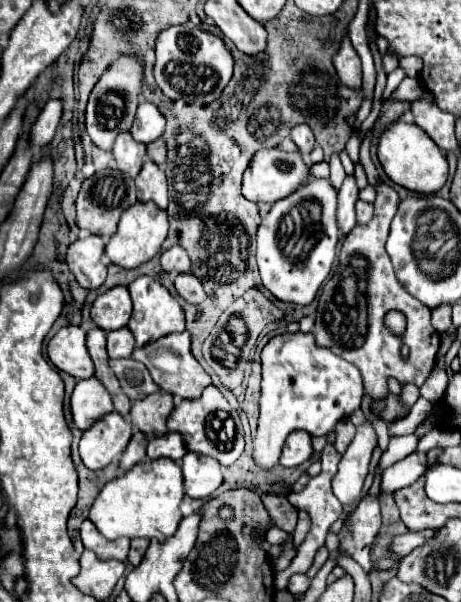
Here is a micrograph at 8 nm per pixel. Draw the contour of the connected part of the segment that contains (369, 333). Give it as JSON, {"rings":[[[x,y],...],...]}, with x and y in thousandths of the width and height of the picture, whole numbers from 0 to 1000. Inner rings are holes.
{"rings":[[[829,297],[816,301],[811,314],[811,360],[798,374],[772,374],[751,390],[738,410],[733,447],[703,473],[690,497],[681,556],[690,573],[711,576],[729,590],[777,606],[790,630],[790,650],[798,650],[811,666],[824,666],[842,653],[842,626],[859,626],[868,636],[898,636],[907,643],[924,633],[946,600],[954,556],[933,537],[933,513],[924,513],[924,507],[915,507],[907,497],[889,493],[889,487],[881,487],[881,480],[872,480],[863,470],[850,434],[833,414],[846,367],[868,337],[863,321]],[[846,513],[868,513],[885,530],[885,543],[872,563],[846,556],[829,537],[833,520]],[[872,570],[889,580],[885,593],[872,593],[868,586]]]}

